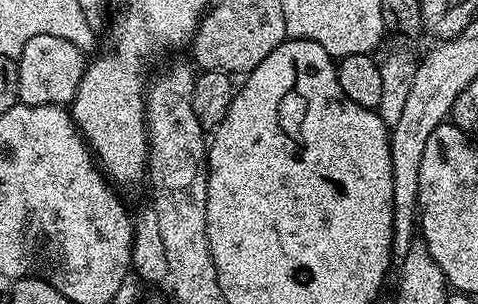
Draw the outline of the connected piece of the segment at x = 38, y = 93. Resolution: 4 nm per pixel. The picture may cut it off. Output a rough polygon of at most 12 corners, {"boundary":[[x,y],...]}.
{"boundary":[[36,35],[17,57],[23,105],[69,106],[88,57]]}

